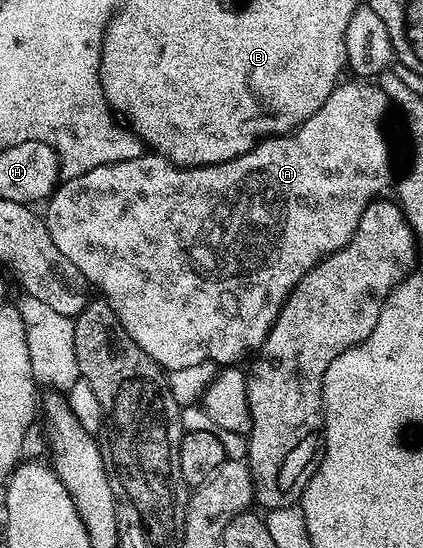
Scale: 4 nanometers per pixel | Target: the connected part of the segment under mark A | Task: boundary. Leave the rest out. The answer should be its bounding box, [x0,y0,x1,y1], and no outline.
[45,79,391,373]

